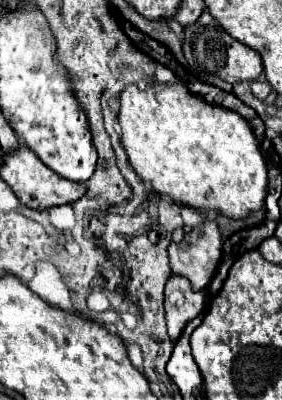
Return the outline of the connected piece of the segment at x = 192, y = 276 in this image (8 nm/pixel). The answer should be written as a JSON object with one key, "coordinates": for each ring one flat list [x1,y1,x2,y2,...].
{"coordinates":[[206,220,204,228,194,228,180,244,172,242,168,254,172,272,186,276,194,290,204,290,222,256,222,238,216,222]]}

